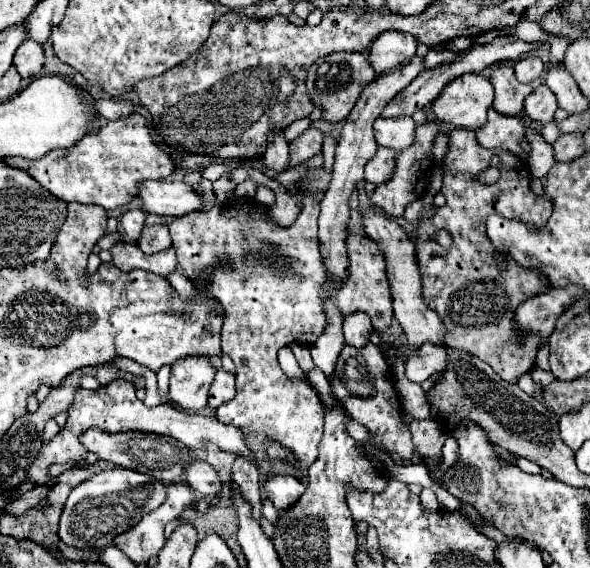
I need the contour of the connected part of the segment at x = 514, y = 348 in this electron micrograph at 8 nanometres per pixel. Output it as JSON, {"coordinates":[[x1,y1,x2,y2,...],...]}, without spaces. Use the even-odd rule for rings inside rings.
{"coordinates":[[471,129,449,131,449,149,443,159,441,193,445,195,447,203,435,209,431,217,421,219,411,233,423,275,425,303,431,305,445,323,445,345,449,349,475,355,489,363,507,383,517,383,517,379,535,365,541,339,531,333,517,335,515,309,525,299,549,291,551,285,541,271,523,269,515,261,503,257,501,251,489,241,485,221,491,213,497,213,505,219,515,219,539,229,551,217,553,203,547,197,531,191,531,173,525,159,519,159,509,151,487,151,479,147],[493,153,499,155,501,177,493,185,481,185,475,181,475,175,489,167],[437,231,447,231,451,235,451,247,445,249,435,241]]}

